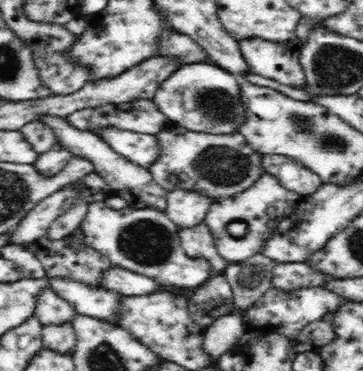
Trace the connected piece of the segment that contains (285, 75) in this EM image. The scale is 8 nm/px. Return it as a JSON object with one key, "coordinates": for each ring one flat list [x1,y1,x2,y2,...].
{"coordinates":[[245,38,237,41,249,70,283,86,301,89,305,73,299,62,301,41,269,42,261,38]]}

